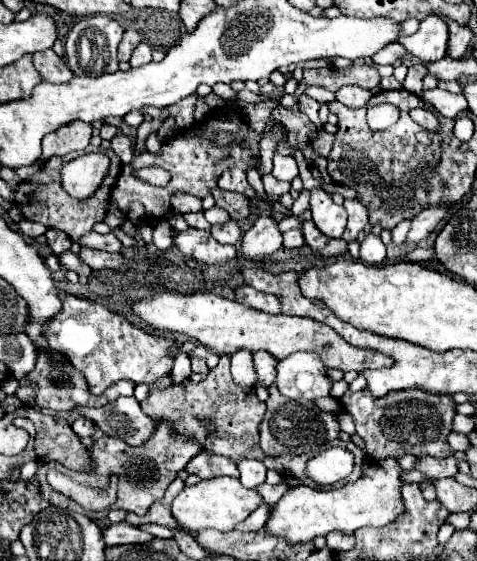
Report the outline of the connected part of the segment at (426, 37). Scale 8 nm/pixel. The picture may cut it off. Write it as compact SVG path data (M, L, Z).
M427 16L421 22L419 32L413 36L403 36L399 42L407 48L409 54L421 58L423 62L435 62L445 56L449 40L447 24L437 16Z

